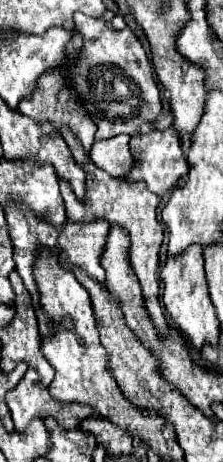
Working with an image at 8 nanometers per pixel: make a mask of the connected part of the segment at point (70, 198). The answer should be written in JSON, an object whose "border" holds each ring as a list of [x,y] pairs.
{"border":[[[89,154],[85,158],[87,158],[87,162],[83,166],[87,172],[87,176],[85,176],[85,202],[77,202],[77,196],[73,194],[73,190],[69,190],[69,182],[61,182],[61,196],[65,200],[67,218],[77,220],[77,222],[93,222],[97,218],[105,218],[111,224],[119,224],[119,226],[129,230],[129,236],[131,236],[129,260],[131,260],[131,266],[141,282],[147,312],[153,318],[157,332],[167,334],[167,322],[165,322],[163,308],[159,304],[159,282],[157,282],[159,248],[163,242],[163,228],[157,222],[159,196],[149,192],[145,182],[125,182],[123,178],[113,178],[111,174],[95,168]]]}

